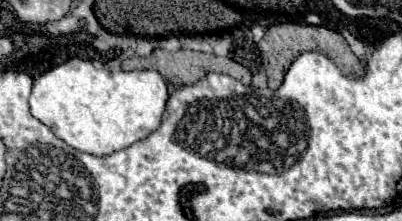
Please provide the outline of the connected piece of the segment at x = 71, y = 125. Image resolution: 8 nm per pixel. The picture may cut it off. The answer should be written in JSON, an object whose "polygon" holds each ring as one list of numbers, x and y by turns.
{"polygon":[[70,58,34,80,30,112,74,150,110,156,148,138,160,126,166,100,166,82,156,70,110,72,96,70,88,60]]}

